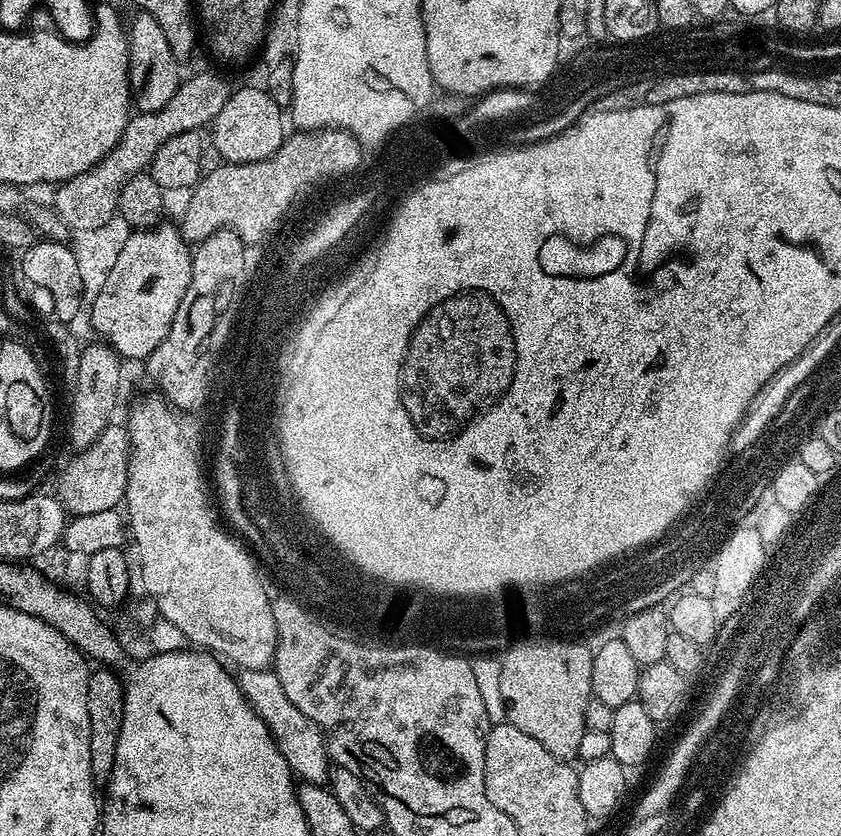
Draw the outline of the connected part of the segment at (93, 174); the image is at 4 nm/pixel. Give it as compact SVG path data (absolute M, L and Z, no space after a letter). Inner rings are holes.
M196 72L192 77L181 79L180 88L157 112L141 112L129 119L122 138L98 161L90 170L78 174L74 178L55 185L51 207L56 209L58 218L66 222L73 233L82 231L98 231L117 215L119 194L123 184L132 175L138 175L151 165L156 151L170 138L178 134L186 134L204 130L211 125L217 114L226 106L234 88L228 85L216 72Z

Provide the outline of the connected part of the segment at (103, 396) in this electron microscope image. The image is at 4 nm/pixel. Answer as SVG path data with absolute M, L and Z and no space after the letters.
M103 342L85 343L86 354L82 364L74 369L76 389L72 392L72 421L68 424L68 436L73 449L90 447L109 424L113 423L116 403L120 400L120 364L122 357L109 344Z

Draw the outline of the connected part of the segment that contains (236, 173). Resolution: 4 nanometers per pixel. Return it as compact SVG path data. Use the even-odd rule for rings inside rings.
M330 128L293 133L268 160L241 164L220 162L217 168L209 167L191 189L192 197L184 208L184 221L178 224L185 240L199 242L210 238L210 234L220 228L229 228L243 238L245 245L253 246L267 232L275 230L276 223L291 210L295 200L297 203L303 197L310 183L331 173L344 172L356 164L356 144L347 136L333 135Z

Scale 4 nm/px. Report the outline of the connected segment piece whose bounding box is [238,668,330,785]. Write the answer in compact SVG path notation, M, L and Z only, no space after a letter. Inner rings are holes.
M266 668L243 669L239 673L238 683L248 699L248 704L266 722L282 758L286 758L293 777L306 784L327 785L330 780L330 757L328 744L324 741L324 731L313 720L306 718L306 714L302 714L302 710L294 706L294 702L290 702L286 690L282 690L282 682L278 682L275 671Z

